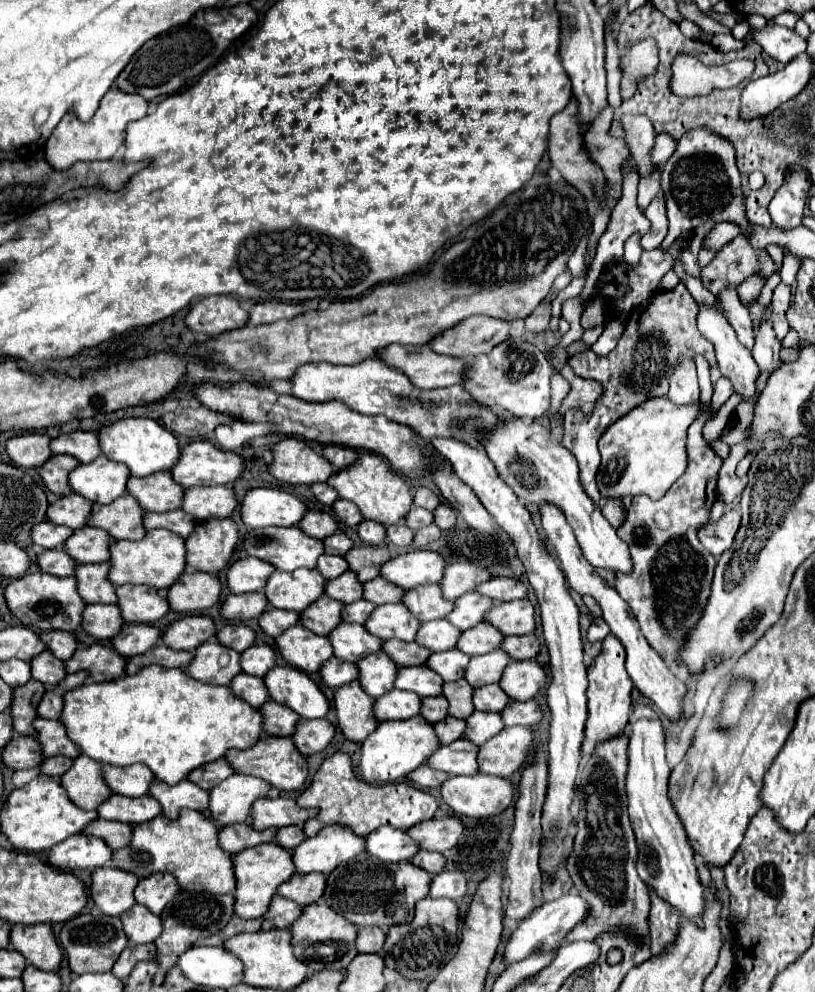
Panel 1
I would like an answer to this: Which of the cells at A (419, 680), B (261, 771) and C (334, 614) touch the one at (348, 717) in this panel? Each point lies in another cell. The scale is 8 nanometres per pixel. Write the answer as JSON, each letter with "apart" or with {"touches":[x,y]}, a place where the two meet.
{"A":"apart","B":"apart","C":"apart"}

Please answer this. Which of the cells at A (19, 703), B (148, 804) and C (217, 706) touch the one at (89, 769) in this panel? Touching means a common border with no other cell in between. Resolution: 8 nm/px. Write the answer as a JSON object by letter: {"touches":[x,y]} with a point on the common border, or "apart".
{"A":"apart","B":{"touches":[104,800]},"C":{"touches":[91,757]}}

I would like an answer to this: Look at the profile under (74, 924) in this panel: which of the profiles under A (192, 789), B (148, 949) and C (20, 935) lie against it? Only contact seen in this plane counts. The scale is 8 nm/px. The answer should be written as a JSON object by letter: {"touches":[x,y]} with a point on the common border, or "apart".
{"A":"apart","B":{"touches":[118,956]},"C":{"touches":[60,945]}}

